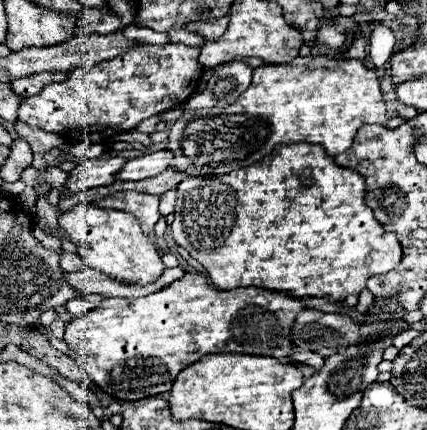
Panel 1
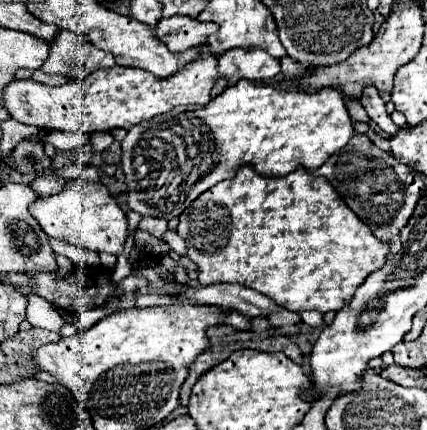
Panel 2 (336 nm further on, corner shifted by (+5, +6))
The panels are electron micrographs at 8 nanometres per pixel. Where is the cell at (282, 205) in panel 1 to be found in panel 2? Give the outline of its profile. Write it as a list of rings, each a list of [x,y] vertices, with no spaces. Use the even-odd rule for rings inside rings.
[[[252,166],[238,168],[236,176],[222,180],[180,216],[178,234],[188,246],[188,258],[198,266],[198,282],[202,286],[218,282],[238,282],[258,290],[290,312],[318,310],[338,312],[354,296],[356,288],[386,262],[388,244],[380,242],[352,210],[342,202],[326,178],[312,176],[298,168],[284,178],[260,176]]]

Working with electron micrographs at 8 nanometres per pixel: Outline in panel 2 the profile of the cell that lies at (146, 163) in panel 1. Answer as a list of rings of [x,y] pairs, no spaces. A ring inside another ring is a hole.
[[[48,174],[48,176],[40,176],[40,178],[34,178],[30,182],[32,190],[36,190],[38,198],[44,198],[44,196],[52,196],[52,194],[58,194],[64,186],[64,178],[56,178],[54,174]]]

